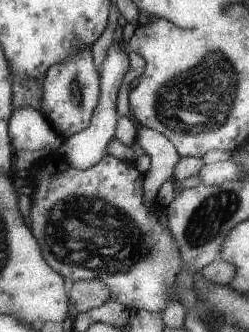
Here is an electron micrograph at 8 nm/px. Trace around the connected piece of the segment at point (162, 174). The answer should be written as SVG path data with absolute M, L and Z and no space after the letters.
M146 127L136 130L134 141L150 158L149 169L143 179L143 202L146 207L152 208L156 205L156 192L162 183L172 179L172 169L181 155L171 140Z

